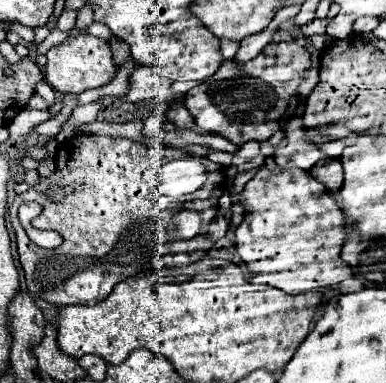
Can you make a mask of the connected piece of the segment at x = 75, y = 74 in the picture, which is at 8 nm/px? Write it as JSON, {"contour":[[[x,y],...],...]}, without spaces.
{"contour":[[[78,34],[76,38],[68,38],[64,44],[54,46],[46,54],[46,80],[52,88],[58,92],[74,92],[80,94],[88,88],[100,88],[114,80],[116,76],[116,64],[112,60],[112,50],[106,40],[90,36],[90,34]]]}

